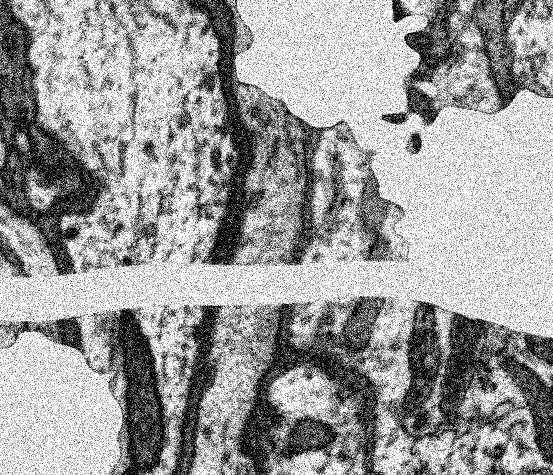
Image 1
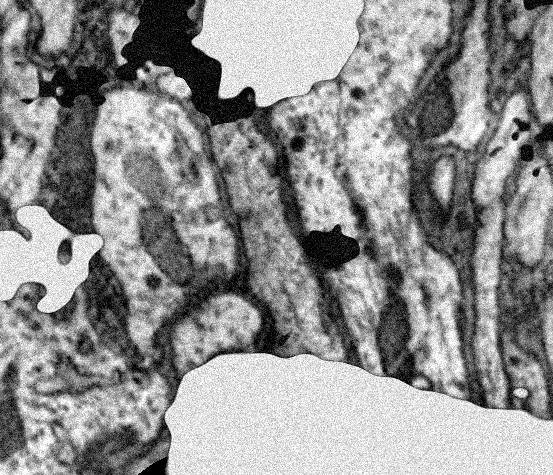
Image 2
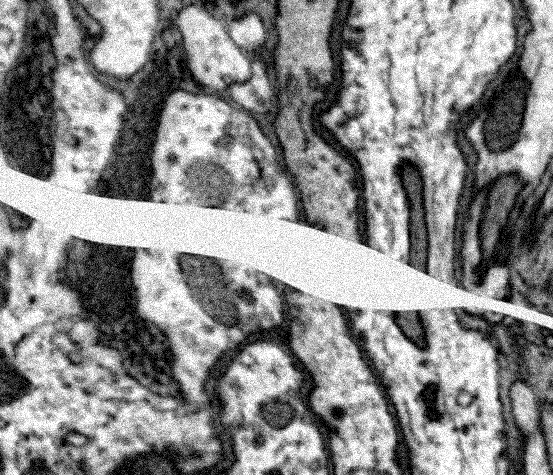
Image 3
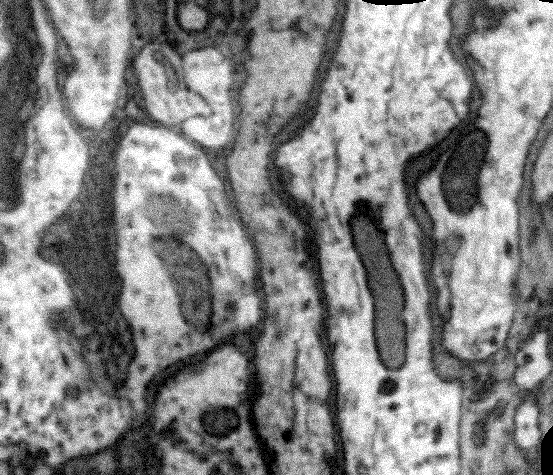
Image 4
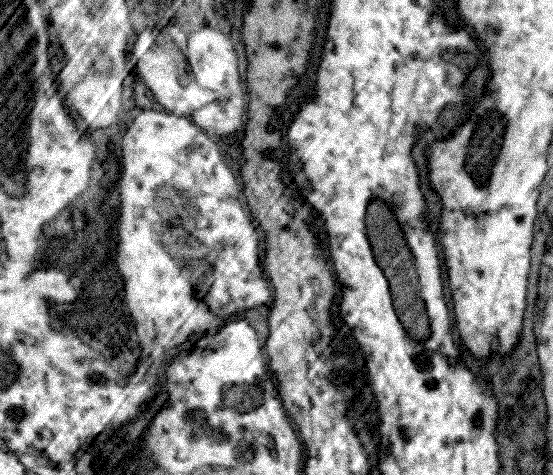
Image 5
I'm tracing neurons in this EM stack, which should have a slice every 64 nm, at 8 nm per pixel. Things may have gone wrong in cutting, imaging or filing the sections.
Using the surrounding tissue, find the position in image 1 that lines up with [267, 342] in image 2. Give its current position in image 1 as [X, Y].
[275, 409]

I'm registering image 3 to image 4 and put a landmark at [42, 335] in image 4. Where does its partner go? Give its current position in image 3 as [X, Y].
[56, 356]

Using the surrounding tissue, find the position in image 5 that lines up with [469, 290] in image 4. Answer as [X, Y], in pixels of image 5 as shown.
[479, 253]

